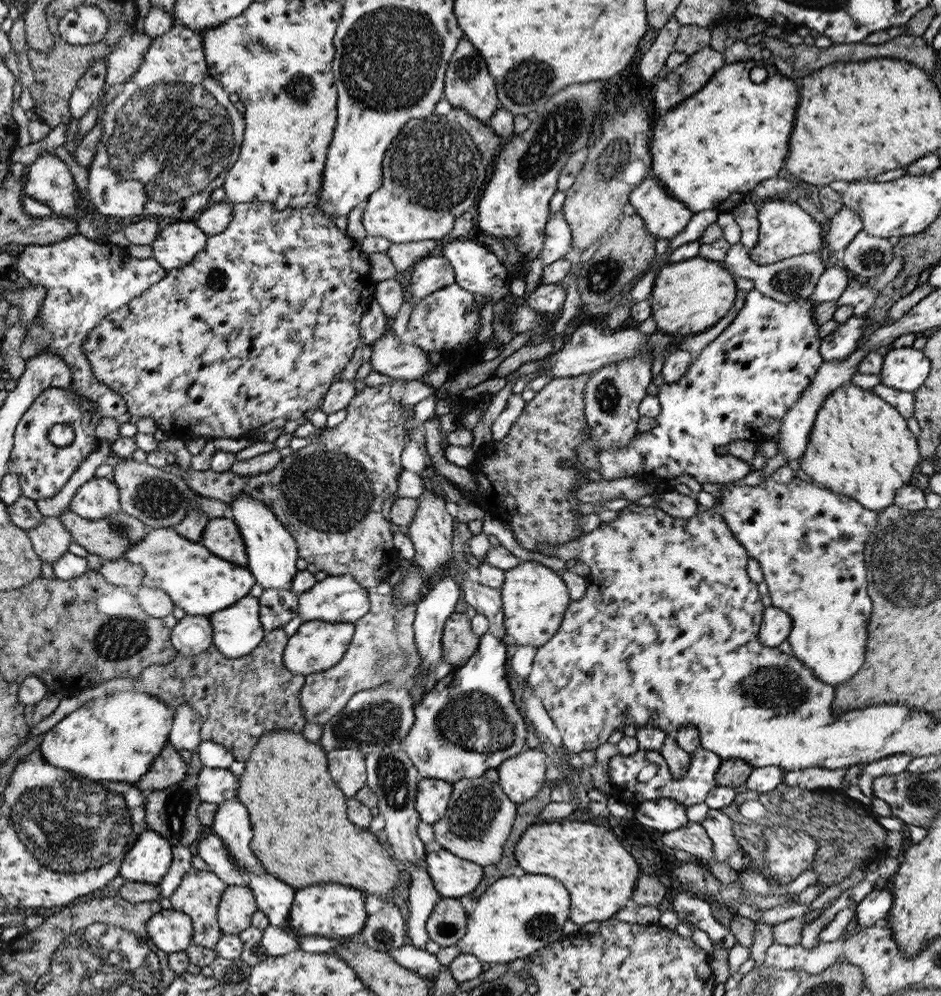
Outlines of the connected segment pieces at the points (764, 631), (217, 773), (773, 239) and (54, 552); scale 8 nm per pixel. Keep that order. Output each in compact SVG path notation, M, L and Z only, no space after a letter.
M770 605L765 608L759 629L759 642L766 647L779 647L790 637L792 631L792 618L785 610Z
M202 767L197 779L201 801L220 804L237 798L239 780L230 769Z
M785 196L772 199L759 208L758 244L754 248L748 249L752 261L766 266L792 256L822 252L824 250L824 232L820 223L806 214L796 202L788 202Z
M43 517L37 527L27 531L33 541L33 549L41 557L42 562L54 564L68 553L72 534L60 517Z

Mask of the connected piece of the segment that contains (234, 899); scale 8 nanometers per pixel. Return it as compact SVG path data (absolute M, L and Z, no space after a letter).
M228 885L217 909L222 932L238 935L248 929L257 910L256 896L246 885Z

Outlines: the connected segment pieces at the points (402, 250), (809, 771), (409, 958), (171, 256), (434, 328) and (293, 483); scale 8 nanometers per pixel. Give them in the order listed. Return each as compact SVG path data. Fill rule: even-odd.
M423 240L413 243L392 243L392 246L386 250L390 256L394 267L398 273L414 267L422 258L430 254L435 254L439 248L439 242L435 240Z
M812 767L788 771L784 774L782 782L808 790L831 789L840 791L844 776L846 776L846 769L844 768L826 769Z
M402 945L396 950L393 958L400 966L414 971L423 978L433 980L438 976L442 964L438 962L436 955L426 952L426 949L416 945Z
M177 222L162 228L151 244L153 257L167 272L182 269L205 250L209 236L193 222Z
M457 283L433 292L414 303L407 324L407 339L428 354L441 352L445 355L444 360L448 362L450 371L466 372L468 368L481 362L478 356L484 350L484 346L477 340L480 314L474 305L473 293L464 290Z
M386 383L378 387L364 387L352 397L347 411L348 415L342 423L333 429L326 426L321 430L319 441L311 442L302 450L293 450L272 470L256 476L240 475L231 470L220 473L212 469L195 471L170 463L161 469L184 479L192 490L202 495L230 503L236 496L250 494L250 498L264 502L273 508L277 518L296 539L301 558L328 575L350 574L373 592L381 582L389 580L400 560L392 542L391 522L386 521L381 512L384 500L397 492L398 474L403 469L400 458L406 448L406 434L410 430L414 411L405 412L392 399Z

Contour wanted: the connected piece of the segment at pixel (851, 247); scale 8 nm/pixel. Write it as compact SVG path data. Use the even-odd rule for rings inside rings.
M860 230L841 253L838 264L851 277L868 280L882 275L894 257L888 238L878 238Z

